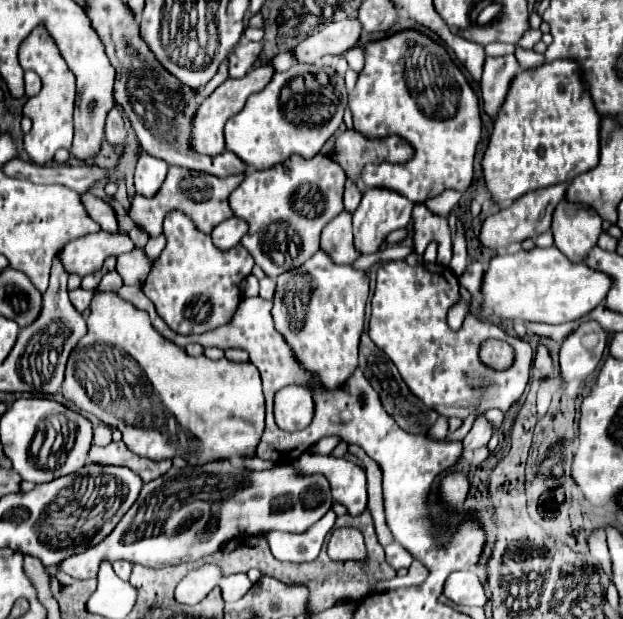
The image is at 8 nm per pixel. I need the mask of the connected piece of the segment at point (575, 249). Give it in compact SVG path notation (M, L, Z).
M562 199L554 209L552 233L554 245L570 261L584 261L602 233L602 219L600 215L592 215L588 207Z

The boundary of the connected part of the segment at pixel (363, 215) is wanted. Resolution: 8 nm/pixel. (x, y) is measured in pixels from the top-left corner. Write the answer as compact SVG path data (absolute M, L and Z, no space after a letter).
M382 187L366 189L358 209L354 211L354 243L358 251L360 253L378 251L382 241L388 237L388 233L402 229L412 221L412 209L414 209L414 203L392 189L382 189Z

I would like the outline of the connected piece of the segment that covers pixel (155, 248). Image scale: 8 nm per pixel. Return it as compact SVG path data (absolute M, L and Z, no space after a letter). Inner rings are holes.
M160 235L160 237L152 237L148 243L146 243L146 253L150 255L150 257L158 257L160 253L162 253L162 249L164 249L164 245L166 245L166 239L164 239L164 235Z

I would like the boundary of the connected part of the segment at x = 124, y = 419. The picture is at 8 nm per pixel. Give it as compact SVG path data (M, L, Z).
M94 291L90 309L92 313L86 321L88 333L78 341L66 365L66 379L62 383L66 399L74 401L78 409L96 415L106 425L120 429L122 439L132 453L154 461L180 455L190 465L204 465L212 459L256 453L256 445L264 431L264 395L260 373L254 365L186 355L184 349L156 333L146 311L136 309L114 291Z

